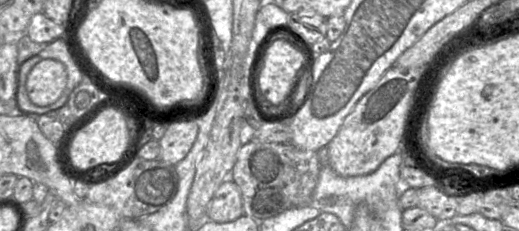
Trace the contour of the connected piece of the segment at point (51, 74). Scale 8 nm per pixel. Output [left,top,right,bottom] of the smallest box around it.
[26,59,68,107]

